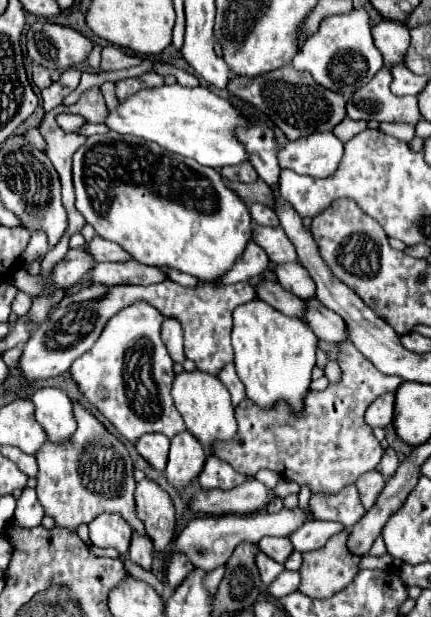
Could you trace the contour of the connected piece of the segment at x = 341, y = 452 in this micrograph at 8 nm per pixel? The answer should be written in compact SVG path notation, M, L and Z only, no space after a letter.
M348 340L342 342L340 348L340 384L330 384L322 392L306 392L304 410L294 416L284 400L278 400L274 408L260 408L250 398L244 398L236 408L236 436L230 442L212 444L208 452L228 462L240 474L256 474L268 468L300 486L308 484L312 492L340 492L346 484L354 484L364 472L374 470L382 458L382 448L372 436L372 428L364 422L364 412L380 394L396 392L400 380L398 376L378 372Z

